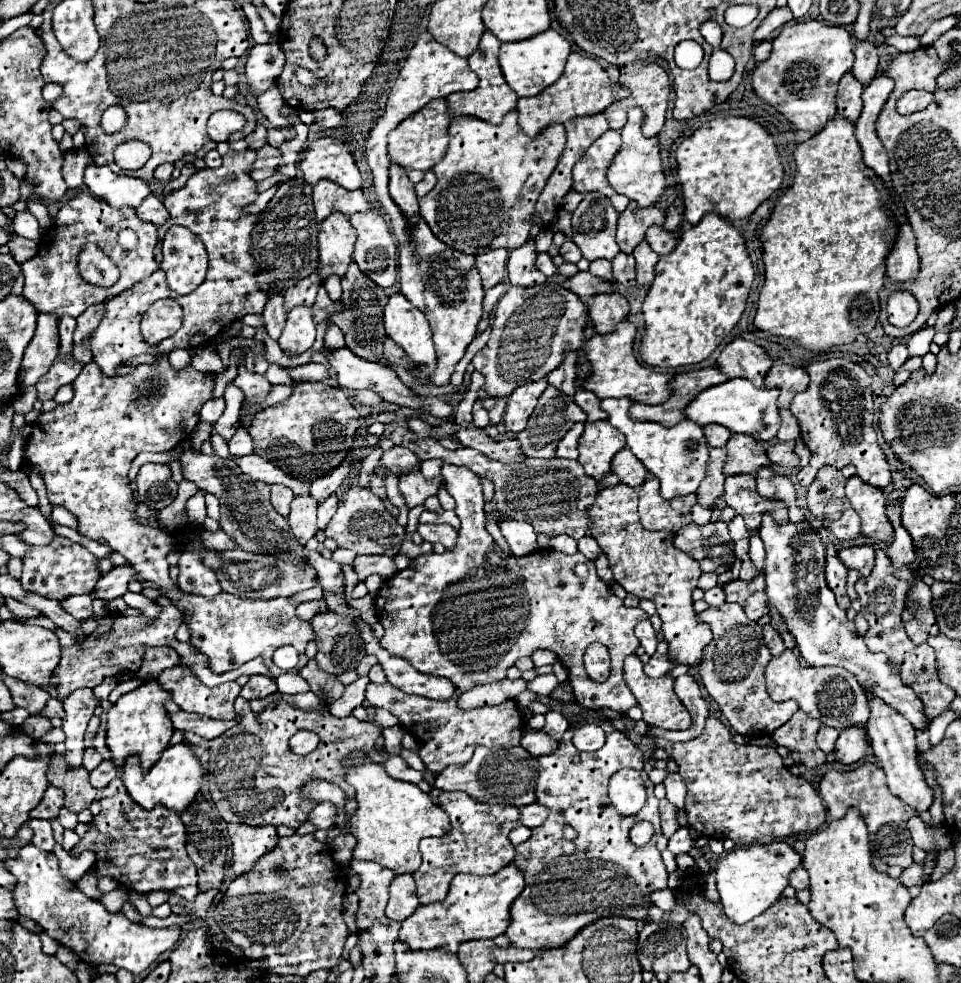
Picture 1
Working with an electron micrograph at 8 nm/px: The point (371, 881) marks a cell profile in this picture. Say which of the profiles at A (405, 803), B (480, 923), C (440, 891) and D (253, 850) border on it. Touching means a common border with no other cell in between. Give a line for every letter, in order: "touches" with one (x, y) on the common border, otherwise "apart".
A: touches (377, 863)
B: touches (399, 930)
C: apart
D: apart

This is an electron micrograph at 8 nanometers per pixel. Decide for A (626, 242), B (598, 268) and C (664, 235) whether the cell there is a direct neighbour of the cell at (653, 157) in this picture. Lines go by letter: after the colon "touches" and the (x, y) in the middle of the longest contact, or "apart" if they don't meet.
A: touches (639, 206)
B: apart
C: apart

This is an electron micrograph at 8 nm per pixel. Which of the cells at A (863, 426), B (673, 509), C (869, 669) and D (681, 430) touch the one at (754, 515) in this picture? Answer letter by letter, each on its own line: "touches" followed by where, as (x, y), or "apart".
A: apart
B: apart
C: touches (772, 516)
D: apart

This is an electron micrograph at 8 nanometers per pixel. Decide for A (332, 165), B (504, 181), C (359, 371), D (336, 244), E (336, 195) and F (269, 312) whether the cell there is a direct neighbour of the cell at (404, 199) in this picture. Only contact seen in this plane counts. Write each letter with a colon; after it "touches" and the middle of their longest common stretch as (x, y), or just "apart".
A: apart
B: touches (418, 207)
C: apart
D: apart
E: apart
F: apart

